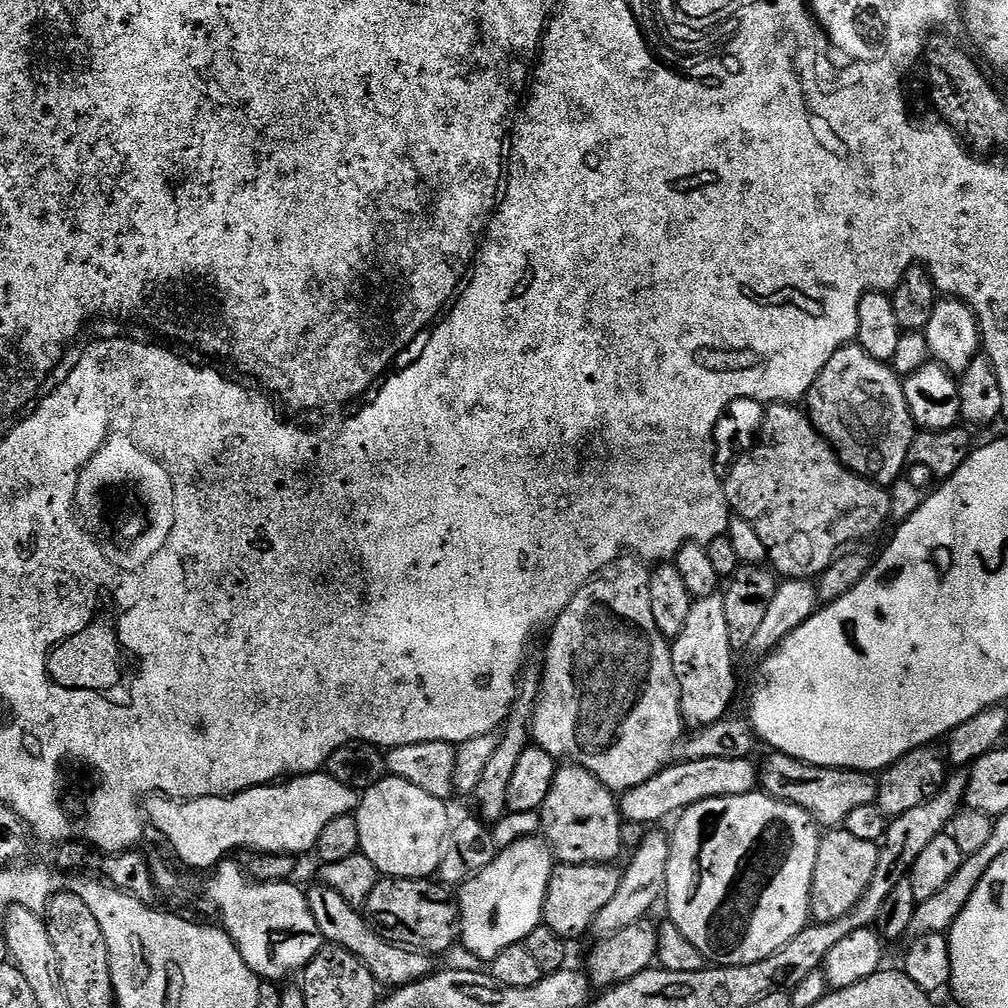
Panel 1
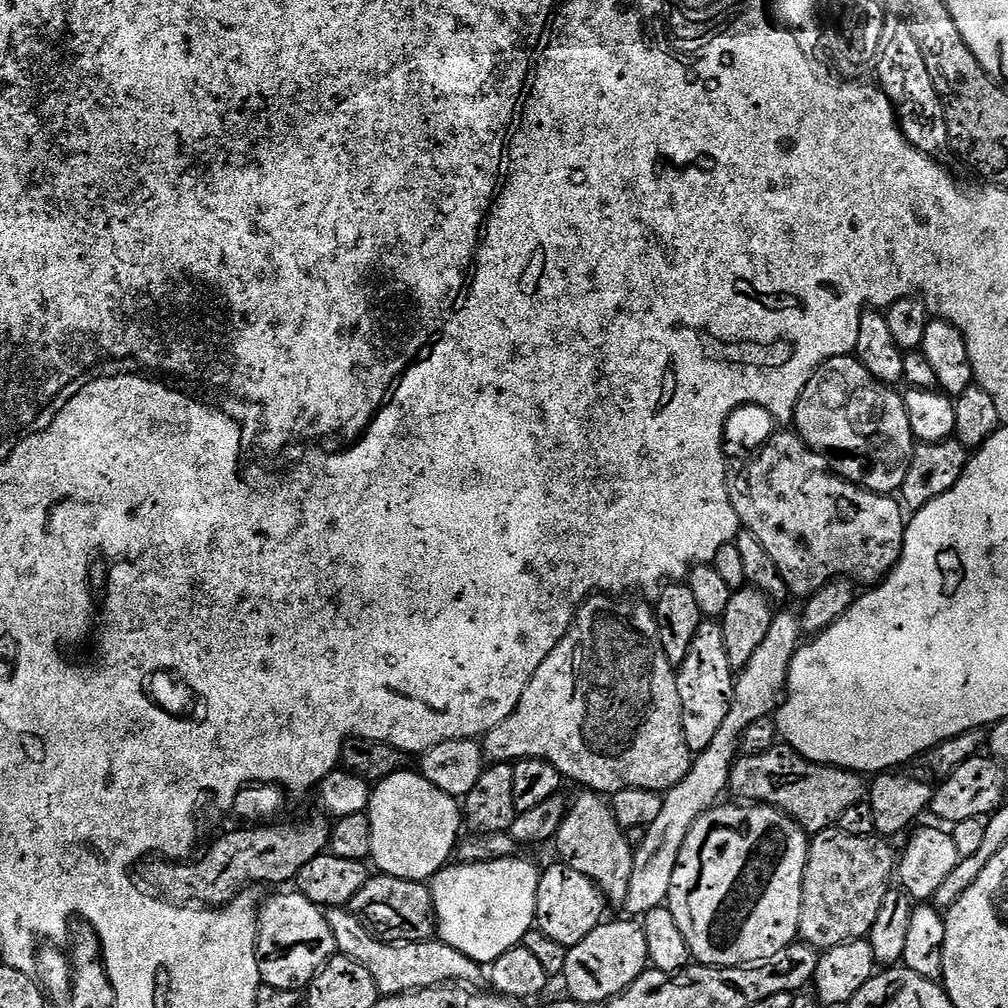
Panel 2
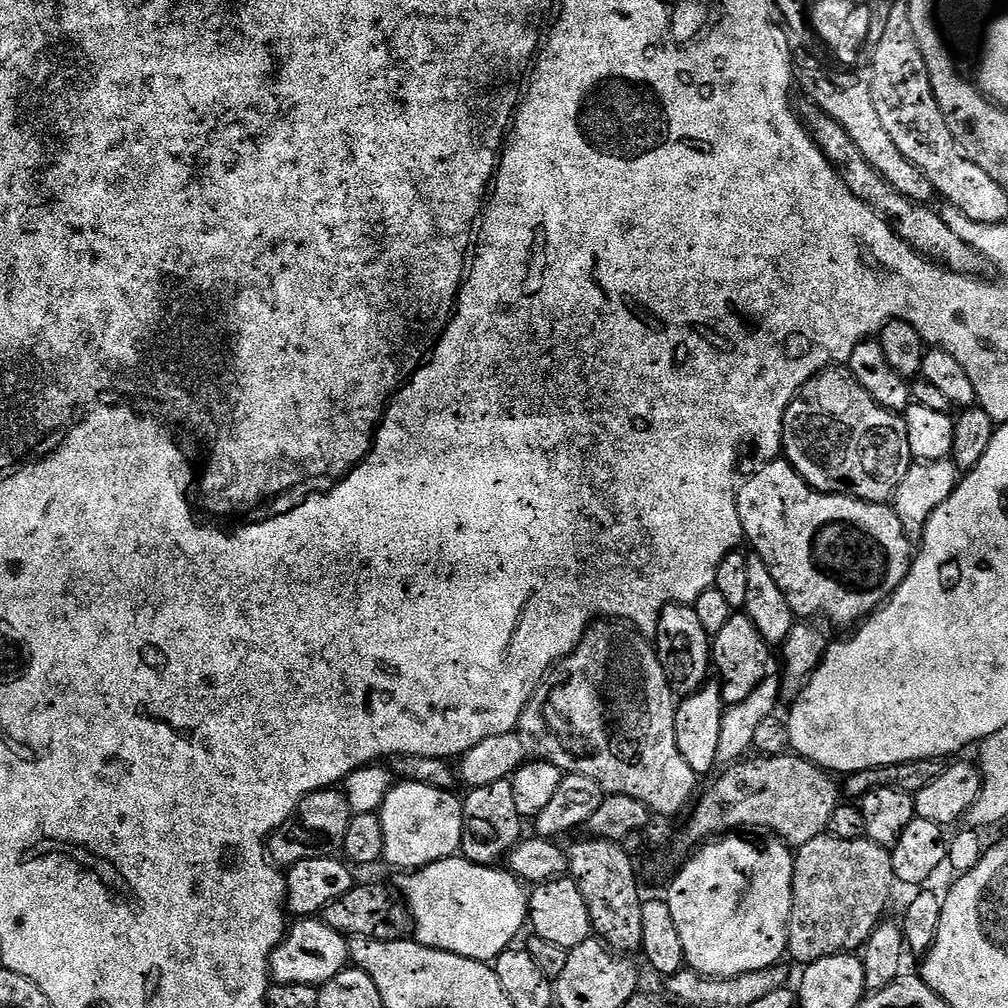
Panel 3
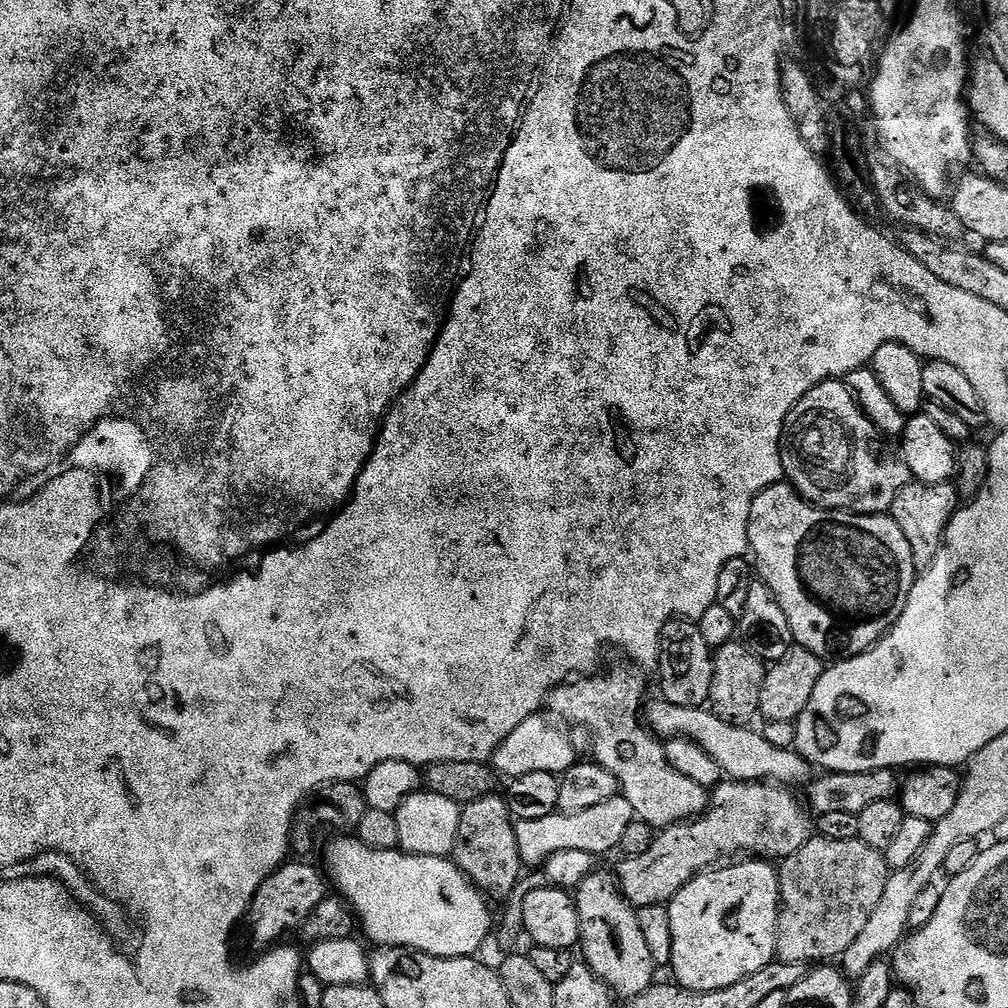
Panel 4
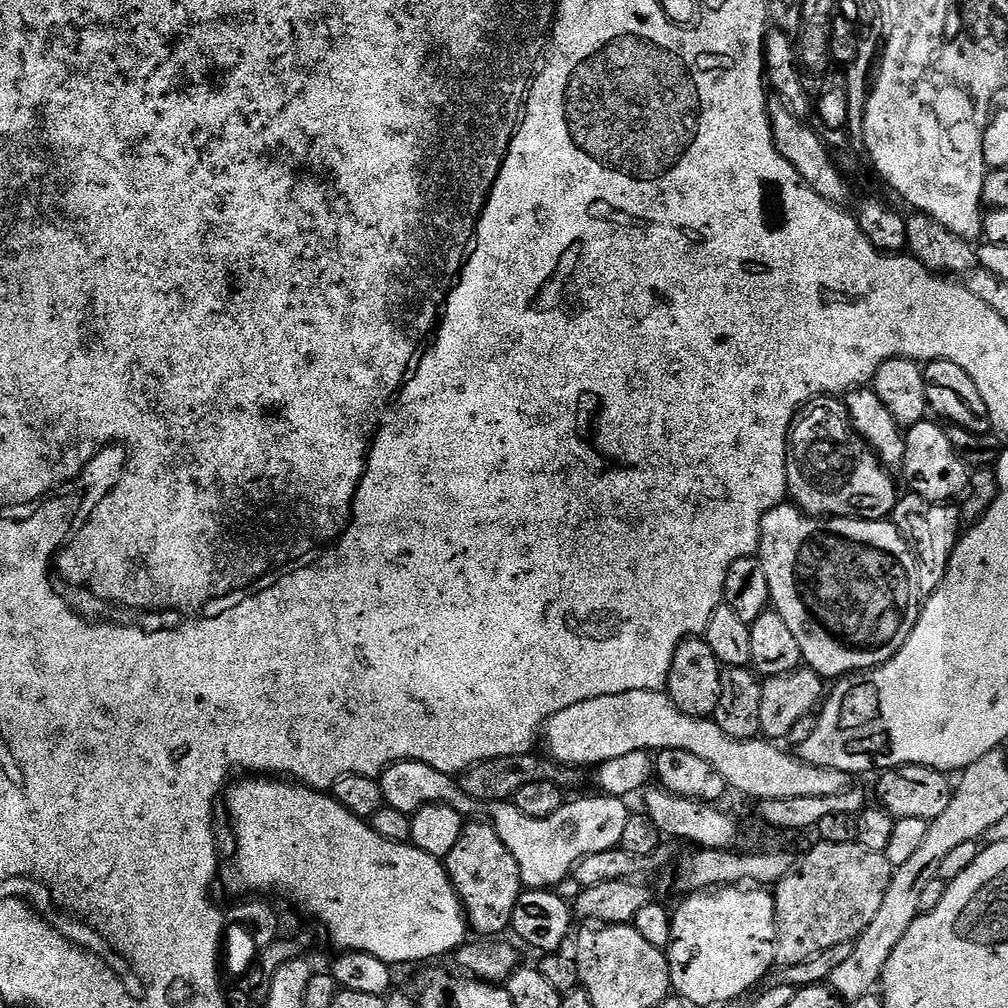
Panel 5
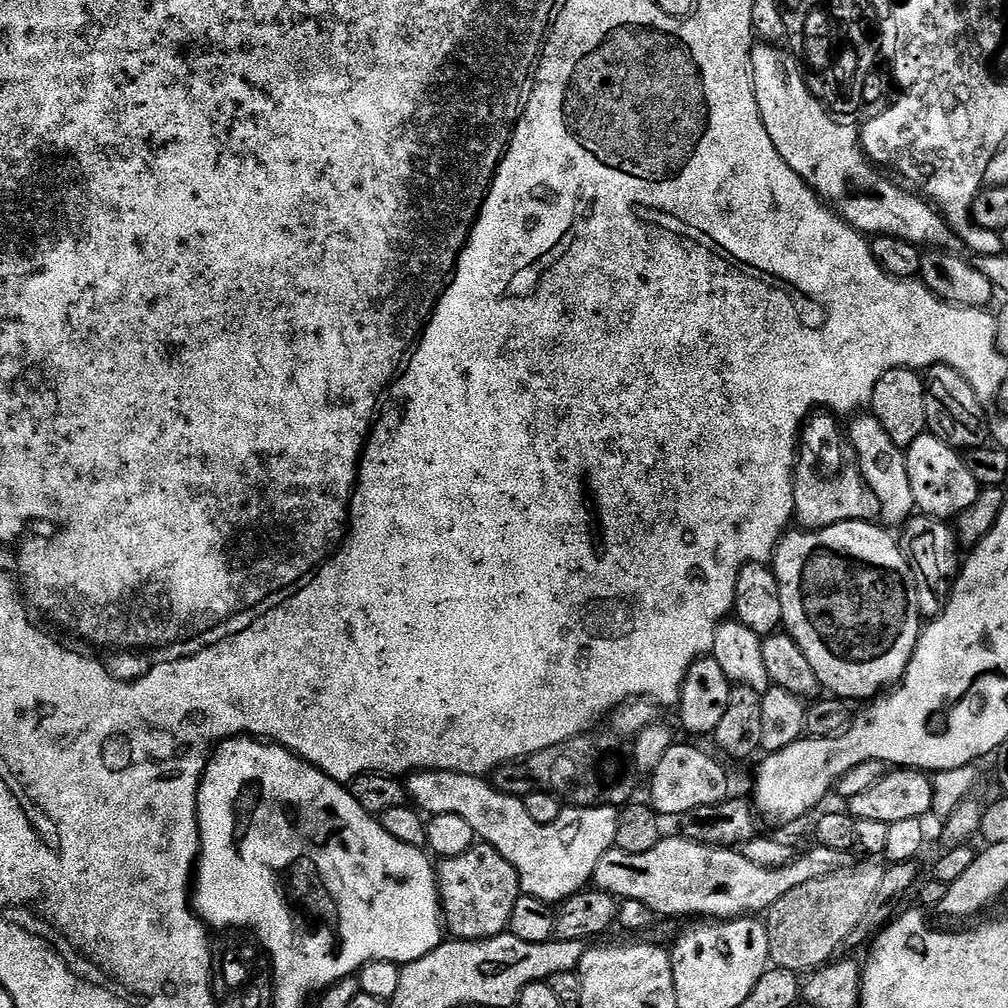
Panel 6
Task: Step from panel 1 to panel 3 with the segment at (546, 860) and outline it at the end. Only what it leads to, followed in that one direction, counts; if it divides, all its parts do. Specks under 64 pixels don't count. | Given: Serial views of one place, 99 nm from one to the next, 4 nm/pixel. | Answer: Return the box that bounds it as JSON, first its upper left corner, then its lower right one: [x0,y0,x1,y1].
[398,854,529,962]

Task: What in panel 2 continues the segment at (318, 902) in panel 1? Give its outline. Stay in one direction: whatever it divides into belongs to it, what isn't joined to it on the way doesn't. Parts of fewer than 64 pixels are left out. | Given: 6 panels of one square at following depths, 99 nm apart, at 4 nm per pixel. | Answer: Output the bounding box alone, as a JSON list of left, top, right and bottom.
[324,907,482,996]

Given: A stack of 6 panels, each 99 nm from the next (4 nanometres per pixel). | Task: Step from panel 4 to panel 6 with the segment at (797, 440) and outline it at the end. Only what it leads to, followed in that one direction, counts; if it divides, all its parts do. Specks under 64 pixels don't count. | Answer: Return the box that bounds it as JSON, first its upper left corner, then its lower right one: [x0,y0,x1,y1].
[794,414,880,530]

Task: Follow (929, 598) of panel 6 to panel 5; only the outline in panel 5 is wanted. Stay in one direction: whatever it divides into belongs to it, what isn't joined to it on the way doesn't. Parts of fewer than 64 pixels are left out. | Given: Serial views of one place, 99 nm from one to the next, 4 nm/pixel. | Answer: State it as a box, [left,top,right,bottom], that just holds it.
[890,494,962,594]

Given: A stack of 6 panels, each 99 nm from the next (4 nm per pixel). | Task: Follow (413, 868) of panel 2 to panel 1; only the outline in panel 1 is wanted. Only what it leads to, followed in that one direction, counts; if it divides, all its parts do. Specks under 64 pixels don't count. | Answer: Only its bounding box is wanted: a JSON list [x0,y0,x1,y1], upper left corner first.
[354,775,449,880]

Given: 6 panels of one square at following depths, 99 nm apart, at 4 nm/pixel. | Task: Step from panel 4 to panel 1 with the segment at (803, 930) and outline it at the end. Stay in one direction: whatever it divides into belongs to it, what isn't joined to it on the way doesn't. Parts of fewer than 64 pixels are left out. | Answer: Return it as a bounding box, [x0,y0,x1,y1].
[810,830,880,923]

